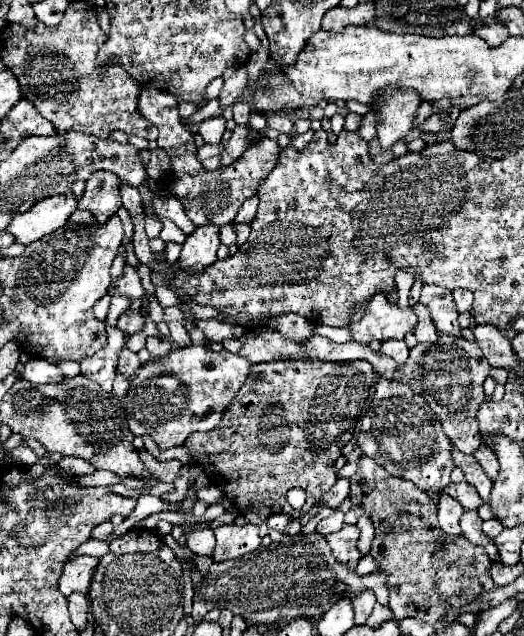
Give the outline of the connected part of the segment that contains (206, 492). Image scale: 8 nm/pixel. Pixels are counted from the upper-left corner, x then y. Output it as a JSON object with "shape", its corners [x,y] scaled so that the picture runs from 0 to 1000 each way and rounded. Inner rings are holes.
{"shape":[[[408,763],[389,766],[389,769],[378,772],[378,785],[389,788],[389,791],[412,791],[420,781],[427,781],[427,775],[416,766],[408,766]]]}

